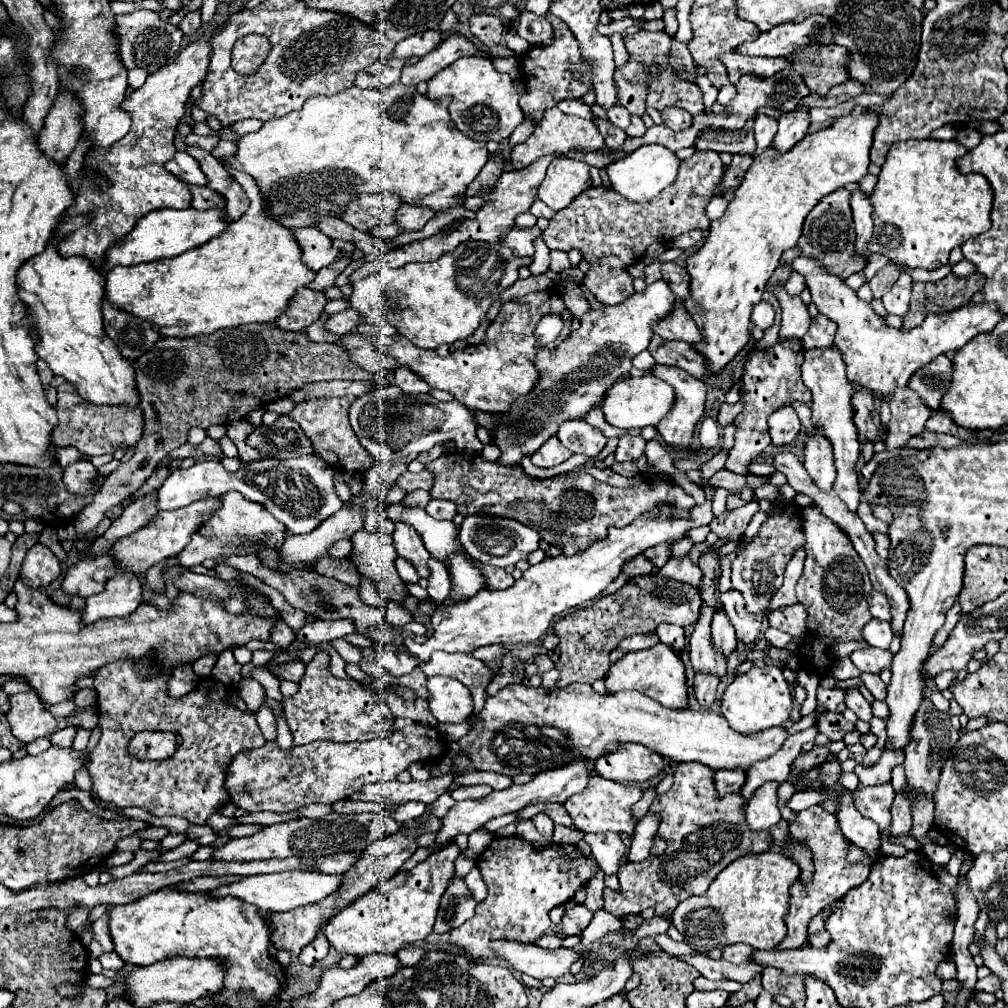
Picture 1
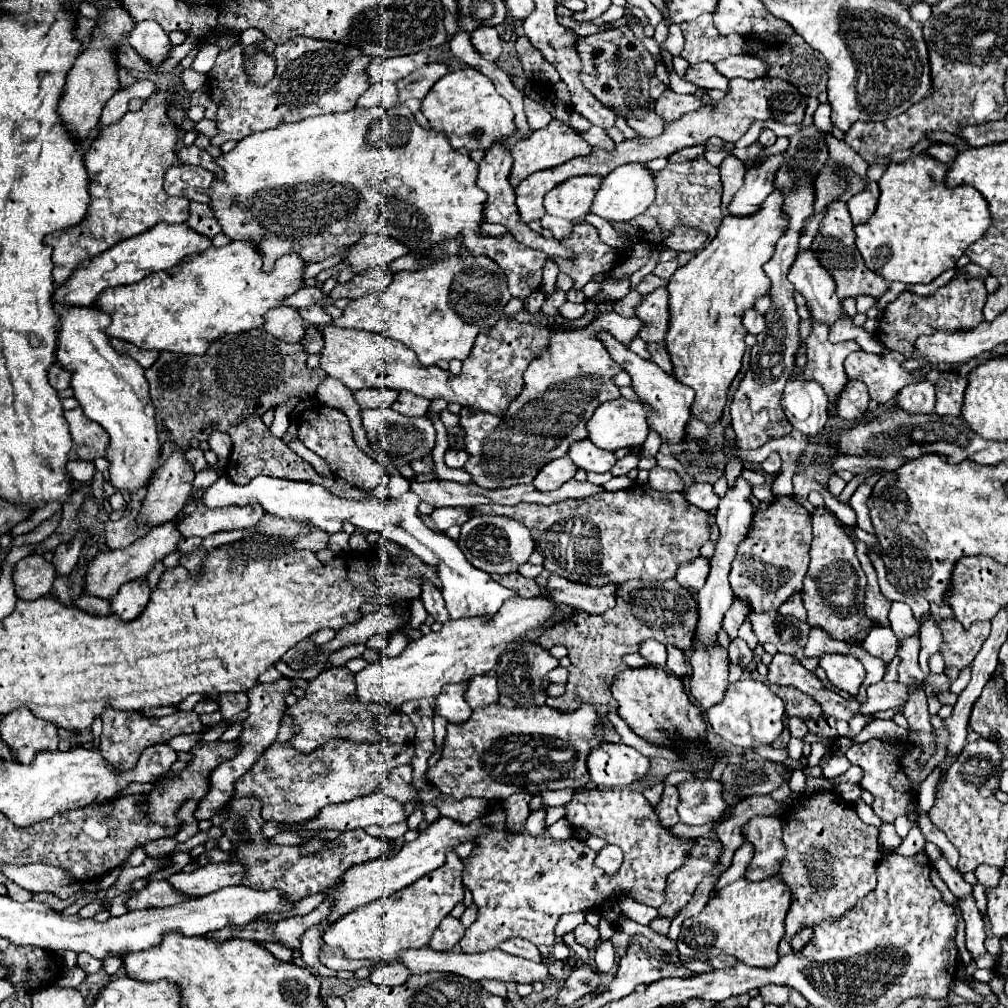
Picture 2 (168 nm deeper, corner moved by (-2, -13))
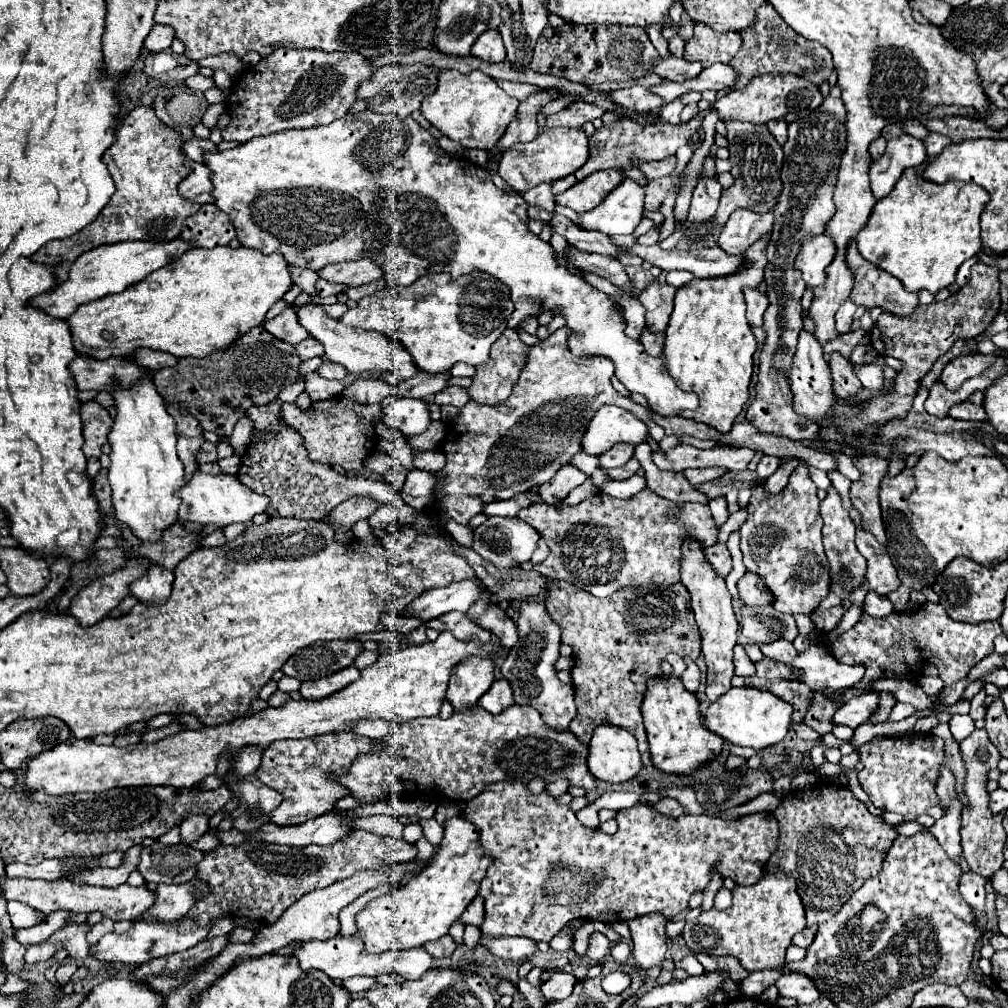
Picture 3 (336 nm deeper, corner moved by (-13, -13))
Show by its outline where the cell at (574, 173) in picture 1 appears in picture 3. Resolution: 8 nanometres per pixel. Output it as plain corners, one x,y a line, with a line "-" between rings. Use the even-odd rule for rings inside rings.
617,169
597,171
585,177
583,181
579,181
577,185
573,185
571,189
567,189
565,193
557,195
555,201
561,207
569,207
577,213
585,213
597,207
621,181
623,181
623,175

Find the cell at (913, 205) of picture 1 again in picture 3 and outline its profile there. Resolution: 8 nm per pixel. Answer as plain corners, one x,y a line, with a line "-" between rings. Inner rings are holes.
927,161
919,167
905,169
901,179
895,183
893,191
885,199
875,203
869,221
857,233
857,249
863,253
863,257
897,277
911,293
917,293
919,289
929,289
931,293
937,293
939,289
949,287
955,281
955,273
961,267
961,263
975,257
981,251
979,217
985,205
989,203
989,193
979,185
961,185
961,181
937,185
933,181
927,181
923,177
925,165

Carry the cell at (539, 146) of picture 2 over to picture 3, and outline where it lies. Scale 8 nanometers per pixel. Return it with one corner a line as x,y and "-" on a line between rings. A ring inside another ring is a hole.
557,127
545,129
535,137
533,143
521,143
509,149
499,163
499,175
507,185
511,185
517,193
525,193
539,183
551,183
565,175
575,173
589,159
589,139
583,129
573,127

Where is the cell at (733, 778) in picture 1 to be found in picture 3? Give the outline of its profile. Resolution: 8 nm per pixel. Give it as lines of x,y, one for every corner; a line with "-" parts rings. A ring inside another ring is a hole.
673,797
661,799
659,803
655,803
655,807
657,807
661,813
671,815
671,817
681,817
681,815
685,815
685,807
683,807
677,799
673,799

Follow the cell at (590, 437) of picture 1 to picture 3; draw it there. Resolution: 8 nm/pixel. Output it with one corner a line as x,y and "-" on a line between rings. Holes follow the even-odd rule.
613,445
605,453
599,455
599,463
603,469
623,467
633,457
633,445

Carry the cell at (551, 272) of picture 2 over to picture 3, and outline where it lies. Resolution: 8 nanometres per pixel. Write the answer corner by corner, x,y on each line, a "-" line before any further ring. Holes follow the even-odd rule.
553,232
552,237
550,239
550,244
556,251
556,259
558,263
566,266
567,261
564,258
564,250
568,246
567,240
557,232

